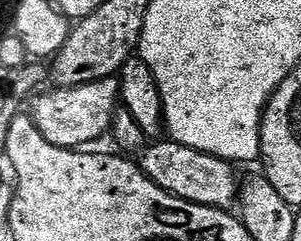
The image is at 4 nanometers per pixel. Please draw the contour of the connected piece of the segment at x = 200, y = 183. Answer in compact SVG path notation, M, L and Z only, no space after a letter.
M169 138L162 139L154 142L159 144L152 145L150 149L147 147L141 153L142 160L140 159L142 173L153 184L160 186L160 190L193 204L223 210L229 209L231 207L229 204L234 204L239 199L240 184L234 181L235 165L231 161L177 144L175 140Z

